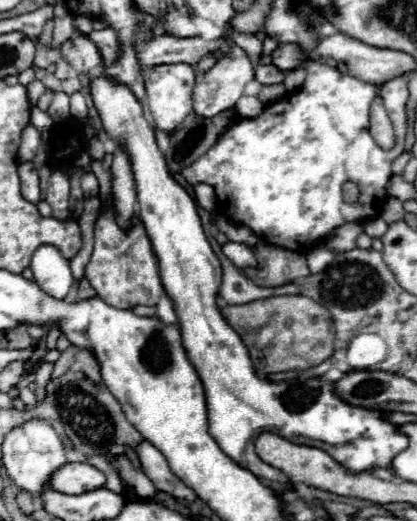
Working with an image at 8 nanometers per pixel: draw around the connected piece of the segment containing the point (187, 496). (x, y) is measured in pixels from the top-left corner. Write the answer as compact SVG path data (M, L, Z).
M142 440L142 442L138 442L138 446L134 450L140 458L144 474L158 486L158 490L162 490L178 500L184 500L184 502L196 500L194 490L188 488L180 478L174 478L174 474L166 466L166 458L162 458L162 454L154 446L150 446L150 442Z

